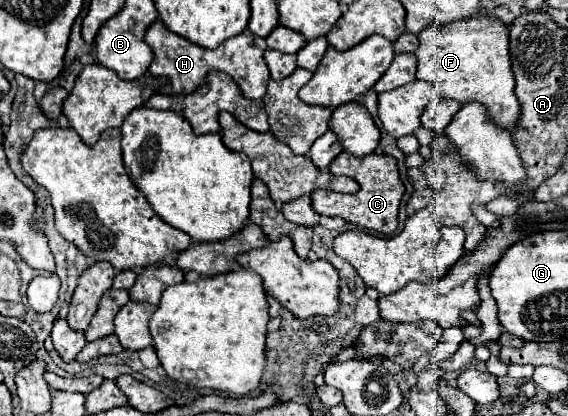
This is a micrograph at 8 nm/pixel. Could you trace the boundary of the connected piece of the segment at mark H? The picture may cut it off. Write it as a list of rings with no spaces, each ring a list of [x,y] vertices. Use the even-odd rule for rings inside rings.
[[[156,20],[146,30],[144,40],[154,52],[154,60],[148,66],[148,72],[152,76],[166,76],[168,88],[172,90],[172,94],[194,92],[204,82],[206,74],[212,70],[220,70],[220,72],[226,72],[228,76],[232,76],[232,80],[238,84],[238,88],[242,90],[242,94],[246,98],[260,100],[266,94],[270,72],[268,72],[266,62],[264,62],[264,52],[268,46],[266,46],[264,38],[254,36],[250,30],[244,30],[242,34],[224,40],[218,48],[208,50],[208,48],[202,48],[202,46],[188,42],[186,38],[182,38],[178,34],[172,34],[160,20]]]

